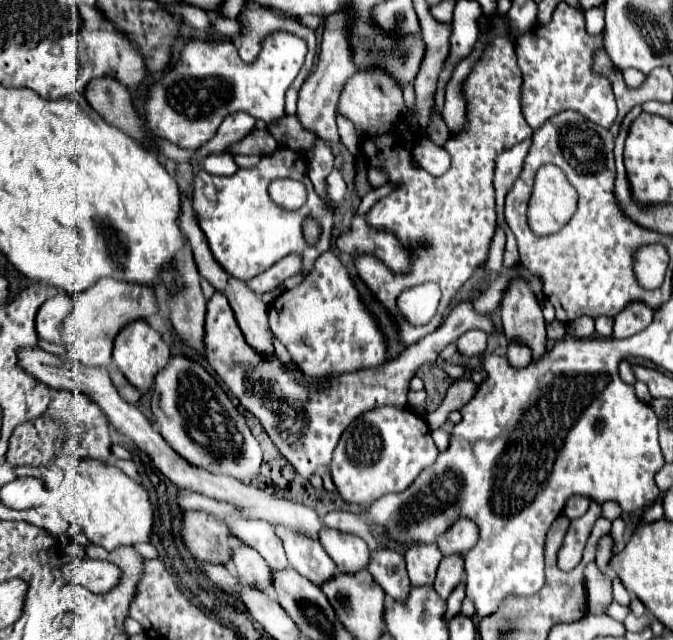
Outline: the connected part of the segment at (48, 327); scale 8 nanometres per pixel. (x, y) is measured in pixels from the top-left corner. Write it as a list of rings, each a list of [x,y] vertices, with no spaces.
[[[58,294],[58,296],[62,296],[62,298],[54,296],[54,298],[46,300],[36,314],[38,336],[52,344],[64,344],[62,342],[62,324],[74,308],[74,298],[70,294]]]

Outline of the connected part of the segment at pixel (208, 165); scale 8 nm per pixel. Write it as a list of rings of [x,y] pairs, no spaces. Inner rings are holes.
[[[226,152],[206,156],[202,160],[202,168],[206,172],[210,172],[210,174],[220,174],[220,176],[230,176],[230,174],[234,174],[238,170],[234,158],[230,154],[226,154]]]

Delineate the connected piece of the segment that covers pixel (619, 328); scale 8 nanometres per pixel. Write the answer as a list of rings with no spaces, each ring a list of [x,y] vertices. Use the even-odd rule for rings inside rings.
[[[628,304],[622,314],[614,318],[614,328],[612,328],[612,338],[626,338],[634,336],[634,332],[642,332],[654,318],[654,312],[646,308],[646,304]]]

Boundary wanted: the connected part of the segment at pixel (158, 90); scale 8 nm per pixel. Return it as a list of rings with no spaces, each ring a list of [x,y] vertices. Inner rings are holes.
[[[276,32],[262,42],[258,60],[246,64],[230,42],[188,42],[180,62],[150,88],[144,100],[150,132],[182,148],[196,150],[216,134],[220,122],[230,112],[254,112],[266,124],[278,122],[286,116],[284,94],[298,76],[307,50],[306,42],[298,36]]]

